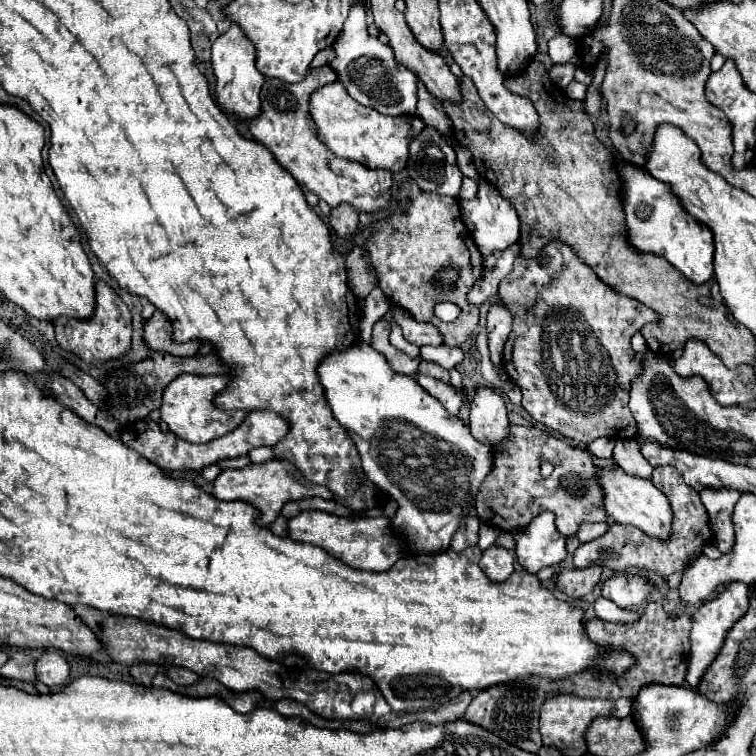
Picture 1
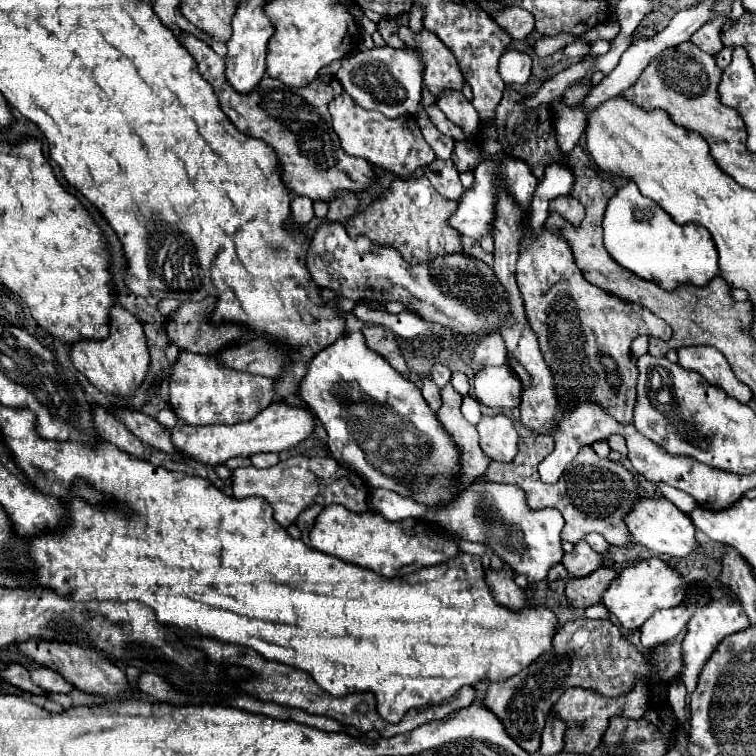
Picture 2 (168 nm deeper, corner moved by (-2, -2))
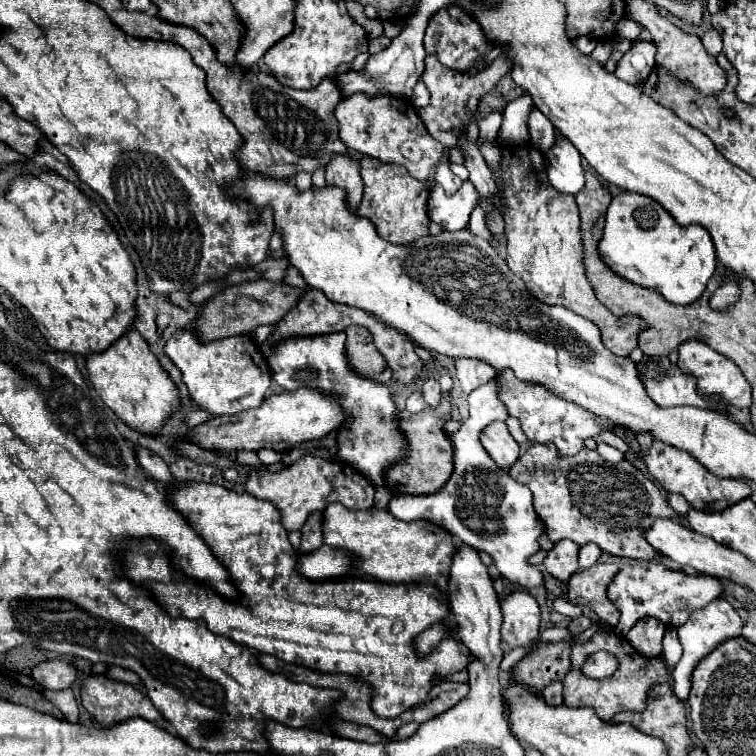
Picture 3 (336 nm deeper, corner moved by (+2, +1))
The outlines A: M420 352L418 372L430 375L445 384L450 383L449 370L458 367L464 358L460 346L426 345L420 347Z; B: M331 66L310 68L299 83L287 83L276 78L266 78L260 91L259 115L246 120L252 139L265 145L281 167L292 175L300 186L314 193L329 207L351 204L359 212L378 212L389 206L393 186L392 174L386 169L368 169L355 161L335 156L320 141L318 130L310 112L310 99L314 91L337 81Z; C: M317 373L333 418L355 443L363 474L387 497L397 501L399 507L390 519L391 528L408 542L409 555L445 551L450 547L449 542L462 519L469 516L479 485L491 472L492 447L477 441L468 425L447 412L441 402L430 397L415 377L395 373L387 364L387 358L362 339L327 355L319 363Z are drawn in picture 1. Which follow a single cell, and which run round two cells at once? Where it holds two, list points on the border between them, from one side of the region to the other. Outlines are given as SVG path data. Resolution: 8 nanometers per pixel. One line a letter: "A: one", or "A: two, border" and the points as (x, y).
A: two, border (420, 360), (424, 359), (434, 362), (448, 371)
B: one
C: one

